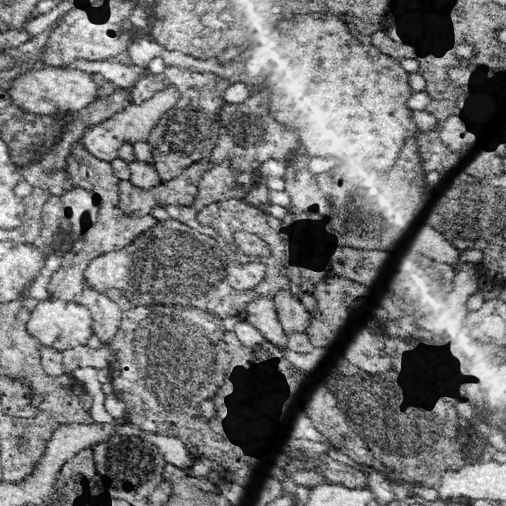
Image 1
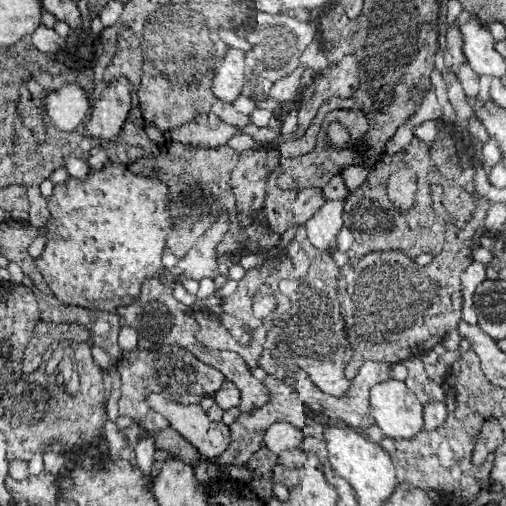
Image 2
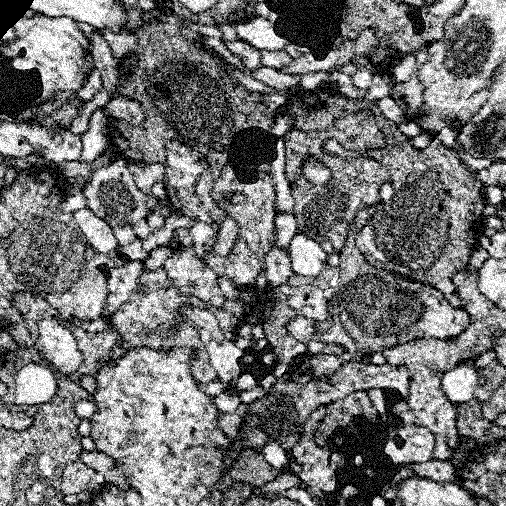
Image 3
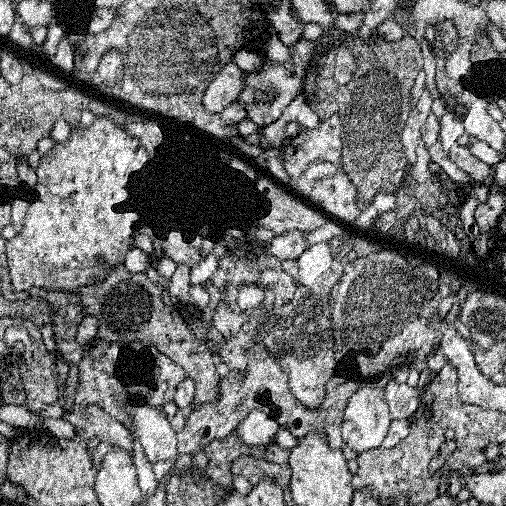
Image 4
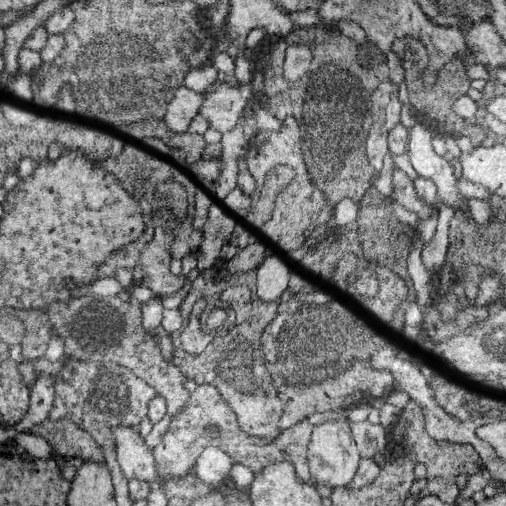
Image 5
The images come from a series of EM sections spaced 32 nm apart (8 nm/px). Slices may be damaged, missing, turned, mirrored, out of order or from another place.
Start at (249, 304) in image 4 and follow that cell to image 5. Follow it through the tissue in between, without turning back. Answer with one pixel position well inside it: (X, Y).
(215, 320)

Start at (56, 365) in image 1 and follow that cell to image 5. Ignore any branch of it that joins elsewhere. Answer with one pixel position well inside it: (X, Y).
(367, 473)

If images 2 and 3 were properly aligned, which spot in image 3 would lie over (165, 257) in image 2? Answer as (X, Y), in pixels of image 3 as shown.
(205, 389)

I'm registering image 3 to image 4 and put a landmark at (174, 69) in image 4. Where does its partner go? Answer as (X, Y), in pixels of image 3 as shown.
(62, 261)

